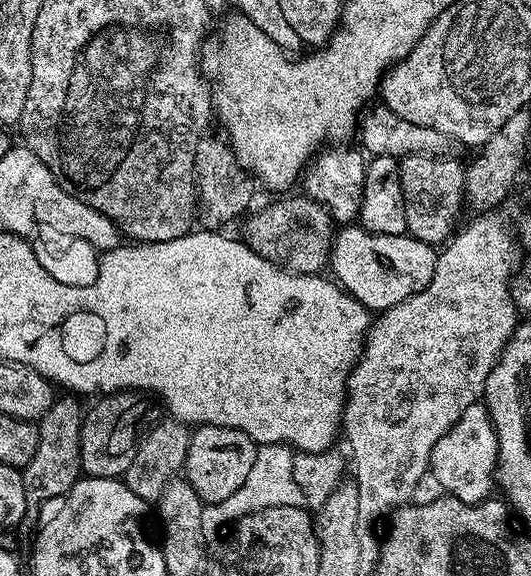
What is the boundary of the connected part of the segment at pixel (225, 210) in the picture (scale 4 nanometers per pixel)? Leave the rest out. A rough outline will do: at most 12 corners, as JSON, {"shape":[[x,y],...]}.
{"shape":[[225,138],[196,145],[196,219],[226,229],[251,210],[255,180]]}

